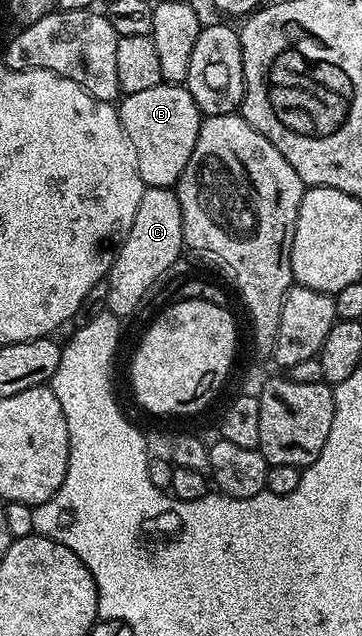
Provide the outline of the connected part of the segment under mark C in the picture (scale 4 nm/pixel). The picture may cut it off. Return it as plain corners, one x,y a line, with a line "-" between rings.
165,186
149,187
144,196
140,196
140,204
136,204
132,228
128,228
105,279
108,284
106,310
117,314
122,320
126,320
129,314
136,313
142,297
177,264
182,250
184,251
182,213
177,193

